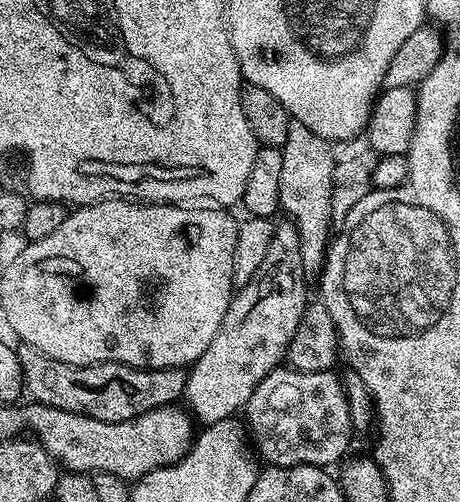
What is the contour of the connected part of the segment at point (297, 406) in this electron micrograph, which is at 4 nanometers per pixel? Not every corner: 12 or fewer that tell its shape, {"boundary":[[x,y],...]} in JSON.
{"boundary":[[282,365],[243,408],[266,464],[346,458],[344,382]]}

